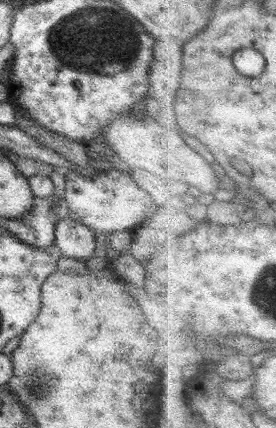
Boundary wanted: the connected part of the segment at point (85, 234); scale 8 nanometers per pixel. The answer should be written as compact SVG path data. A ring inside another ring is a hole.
M70 217L60 218L55 223L53 244L61 257L72 257L84 262L94 257L94 251L99 245L92 229Z

